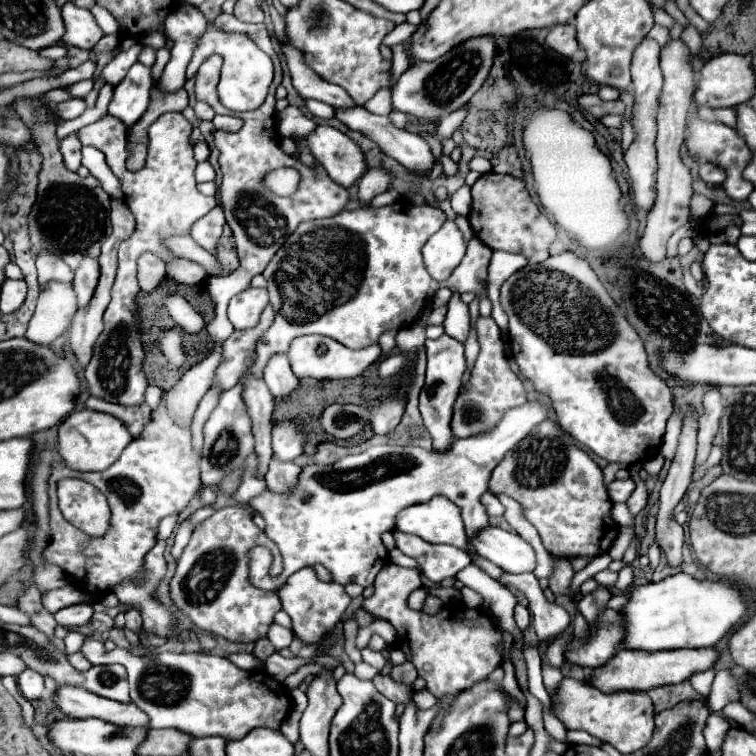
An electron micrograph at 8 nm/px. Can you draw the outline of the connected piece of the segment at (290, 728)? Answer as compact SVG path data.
M292 712L280 728L290 742L298 742L298 722L300 722L300 712Z

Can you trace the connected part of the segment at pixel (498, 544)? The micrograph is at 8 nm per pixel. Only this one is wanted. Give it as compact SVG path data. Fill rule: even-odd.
M488 526L472 540L472 544L480 556L494 562L504 572L520 574L534 572L536 568L534 548L516 532L506 532L502 528Z

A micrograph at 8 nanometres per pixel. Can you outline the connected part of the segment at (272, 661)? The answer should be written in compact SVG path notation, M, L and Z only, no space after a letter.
M274 652L264 664L266 664L266 672L270 676L274 676L274 680L284 682L286 676L290 676L292 672L296 672L306 662L308 660L304 660L304 658L282 658L278 652Z

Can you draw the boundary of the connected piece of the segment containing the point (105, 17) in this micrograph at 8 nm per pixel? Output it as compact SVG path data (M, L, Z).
M94 6L92 8L92 14L98 20L98 26L104 30L104 34L120 34L122 32L120 22L114 16L110 16L110 12L106 12L106 8Z

